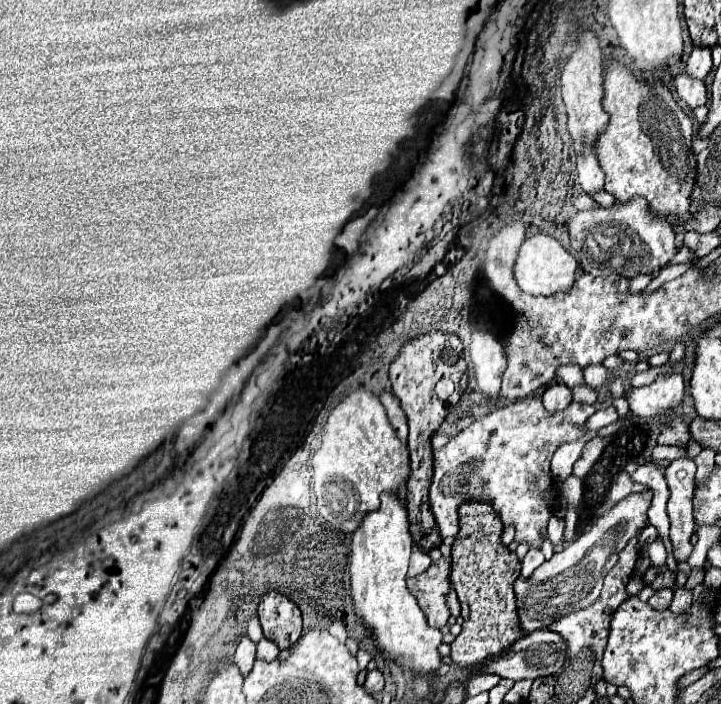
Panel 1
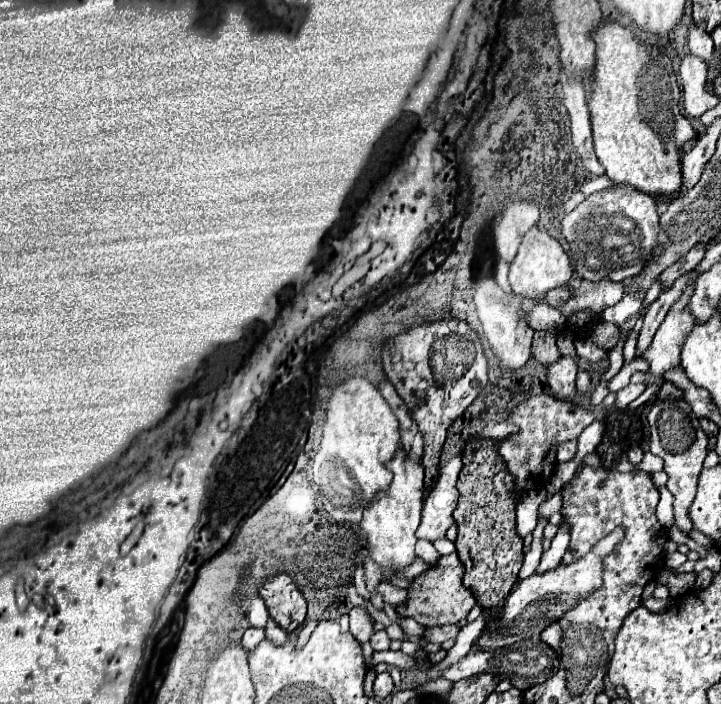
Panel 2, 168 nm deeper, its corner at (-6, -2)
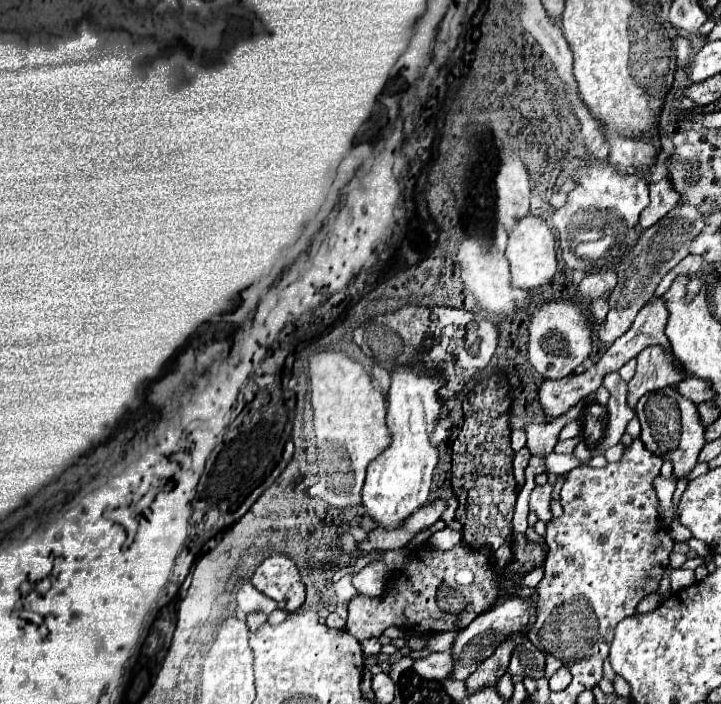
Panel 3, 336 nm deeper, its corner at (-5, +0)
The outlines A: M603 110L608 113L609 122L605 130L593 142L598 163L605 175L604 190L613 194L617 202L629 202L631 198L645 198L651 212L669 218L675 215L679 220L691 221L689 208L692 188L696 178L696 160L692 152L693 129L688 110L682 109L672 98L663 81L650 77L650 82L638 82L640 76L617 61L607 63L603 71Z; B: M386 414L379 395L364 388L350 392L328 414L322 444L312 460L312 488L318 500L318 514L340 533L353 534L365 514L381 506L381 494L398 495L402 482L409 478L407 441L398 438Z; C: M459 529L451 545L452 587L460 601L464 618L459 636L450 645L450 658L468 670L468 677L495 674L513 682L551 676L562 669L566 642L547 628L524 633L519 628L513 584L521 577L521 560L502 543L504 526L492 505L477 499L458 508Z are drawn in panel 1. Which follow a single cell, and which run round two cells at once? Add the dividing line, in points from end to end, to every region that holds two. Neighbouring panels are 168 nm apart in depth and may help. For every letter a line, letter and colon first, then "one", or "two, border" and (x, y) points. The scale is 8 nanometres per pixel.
A: one
B: one
C: two, border (525, 635), (519, 637), (499, 653), (489, 656), (483, 663), (467, 669)

